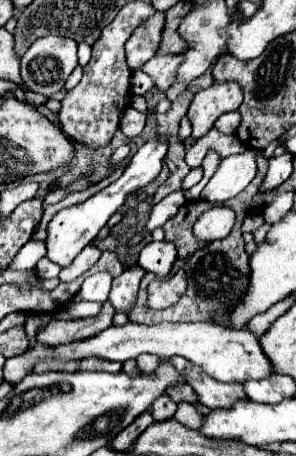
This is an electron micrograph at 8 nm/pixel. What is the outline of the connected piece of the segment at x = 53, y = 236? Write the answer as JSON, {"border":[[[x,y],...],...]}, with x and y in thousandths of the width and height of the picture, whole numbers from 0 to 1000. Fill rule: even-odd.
{"border":[[[534,298],[534,303],[514,303],[500,307],[439,351],[439,360],[426,364],[419,382],[378,399],[372,408],[345,412],[338,421],[324,421],[318,430],[304,430],[291,443],[277,447],[257,447],[257,452],[236,452],[236,456],[209,456],[169,487],[162,487],[162,518],[155,518],[155,544],[162,544],[162,566],[176,575],[196,575],[203,583],[230,583],[243,579],[243,570],[277,553],[284,539],[297,539],[324,518],[331,509],[358,496],[365,478],[399,465],[419,443],[459,425],[473,412],[486,412],[493,404],[507,404],[547,373],[547,351],[561,342],[561,329],[568,329],[568,311],[554,298]]]}

